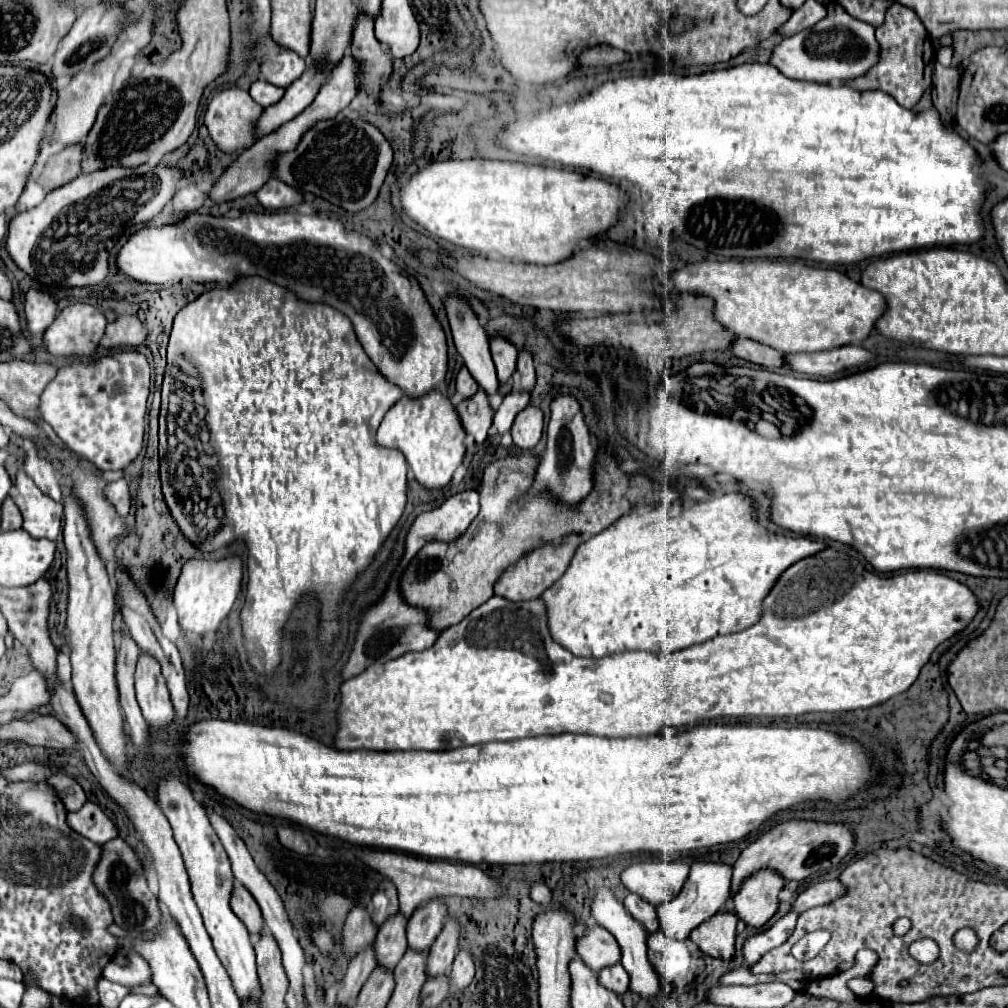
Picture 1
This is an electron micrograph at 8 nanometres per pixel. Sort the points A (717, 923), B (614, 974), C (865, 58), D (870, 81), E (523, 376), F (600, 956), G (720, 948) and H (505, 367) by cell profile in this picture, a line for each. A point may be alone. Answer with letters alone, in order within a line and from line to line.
A G
B
C
D
E
F
H

